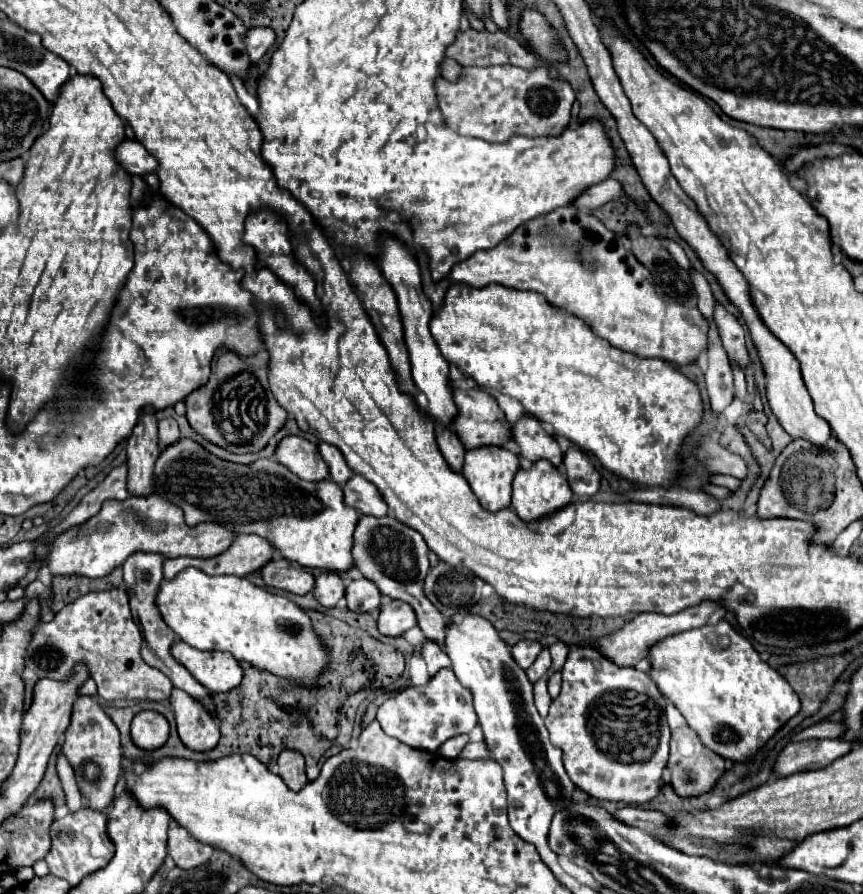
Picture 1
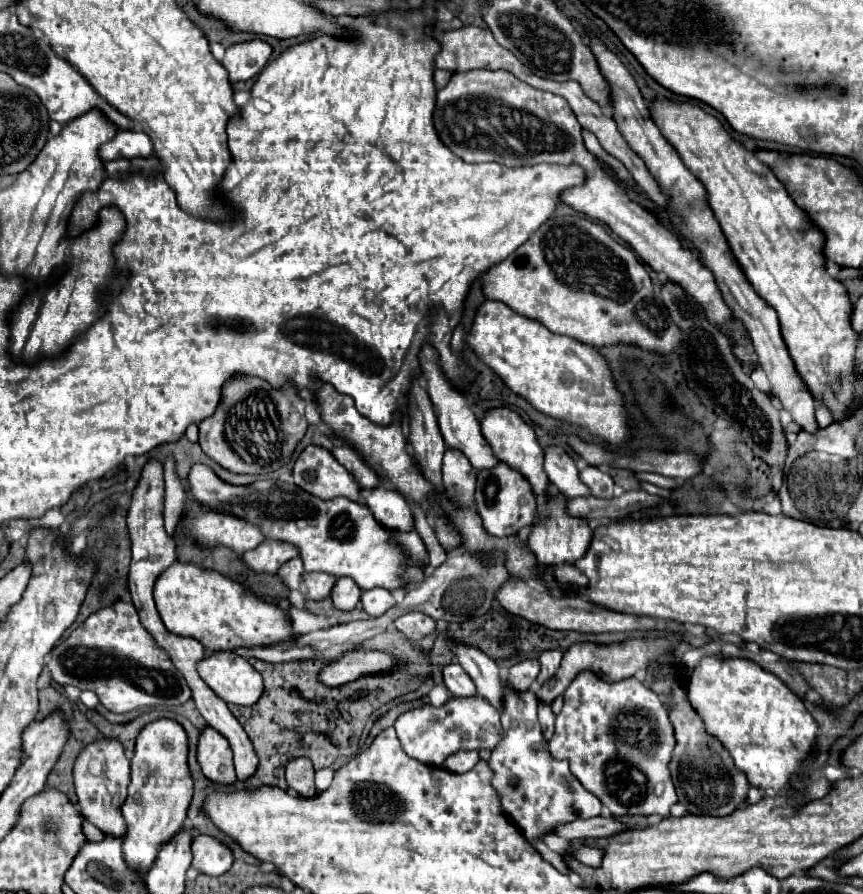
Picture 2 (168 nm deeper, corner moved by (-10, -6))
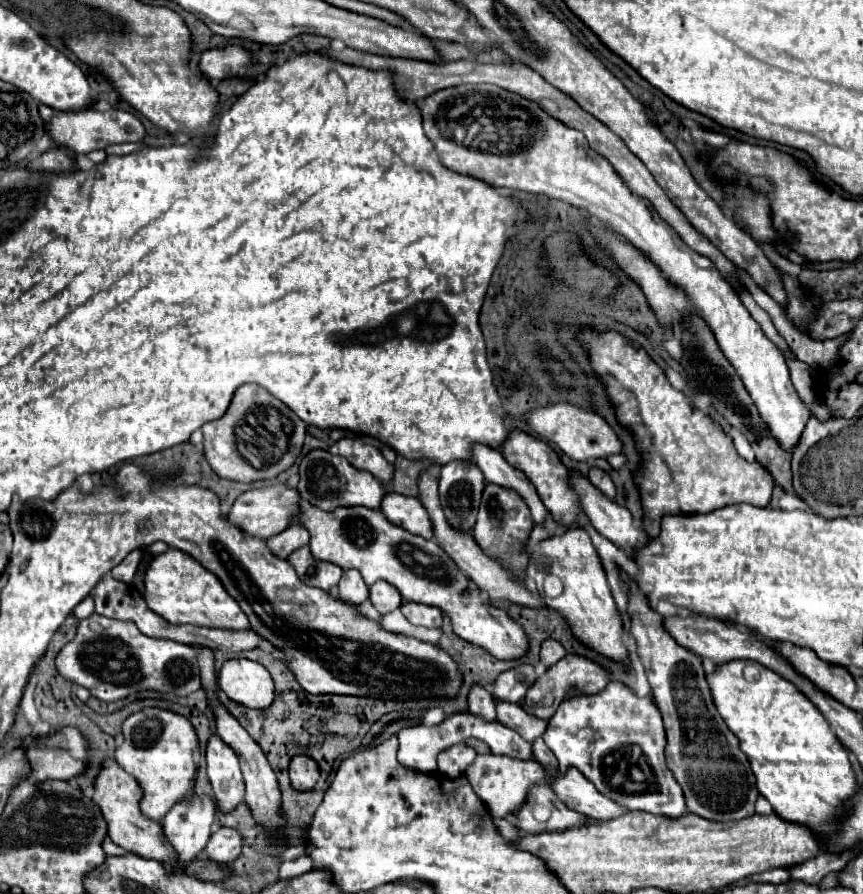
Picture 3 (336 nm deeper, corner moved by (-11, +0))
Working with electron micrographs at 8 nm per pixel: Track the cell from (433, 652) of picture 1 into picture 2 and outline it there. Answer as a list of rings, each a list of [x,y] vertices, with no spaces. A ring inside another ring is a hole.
[[[456,662],[446,664],[442,674],[444,674],[444,684],[452,692],[452,696],[474,696],[476,694],[474,682],[470,680],[470,676],[466,676],[460,664]]]

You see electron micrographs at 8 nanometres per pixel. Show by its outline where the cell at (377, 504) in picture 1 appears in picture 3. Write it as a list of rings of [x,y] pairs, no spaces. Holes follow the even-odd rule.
[[[391,492],[383,498],[381,512],[389,518],[389,522],[403,526],[407,532],[419,534],[423,538],[433,538],[431,518],[417,498],[409,498],[409,496]]]

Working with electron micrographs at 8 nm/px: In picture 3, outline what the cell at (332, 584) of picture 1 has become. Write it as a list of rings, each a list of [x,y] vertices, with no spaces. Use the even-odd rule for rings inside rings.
[[[345,570],[339,582],[339,596],[357,606],[369,598],[369,586],[363,582],[357,570]]]

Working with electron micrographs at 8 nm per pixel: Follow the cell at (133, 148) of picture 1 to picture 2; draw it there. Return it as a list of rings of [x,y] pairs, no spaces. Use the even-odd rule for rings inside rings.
[[[120,130],[114,140],[100,148],[100,156],[104,162],[110,160],[132,160],[132,158],[150,158],[154,154],[154,146],[144,132]]]

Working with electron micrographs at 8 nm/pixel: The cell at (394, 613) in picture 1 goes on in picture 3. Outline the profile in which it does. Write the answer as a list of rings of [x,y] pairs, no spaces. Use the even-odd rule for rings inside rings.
[[[403,602],[401,604],[403,616],[413,624],[413,626],[425,626],[425,628],[437,628],[443,624],[443,614],[435,606],[427,604],[415,604],[415,602]]]

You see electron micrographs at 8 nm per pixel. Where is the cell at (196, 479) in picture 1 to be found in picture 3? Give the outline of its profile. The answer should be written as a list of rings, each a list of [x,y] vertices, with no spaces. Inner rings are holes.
[[[301,502],[299,514],[293,520],[307,526],[311,534],[311,554],[317,560],[333,562],[343,570],[355,568],[361,572],[367,586],[377,580],[393,584],[405,600],[431,604],[441,608],[453,626],[453,632],[487,650],[499,660],[519,660],[529,652],[529,638],[525,630],[503,610],[481,596],[481,590],[471,590],[471,578],[447,558],[447,552],[439,548],[437,542],[409,534],[407,530],[391,524],[381,510],[371,510],[365,506],[335,508],[333,512],[323,512],[309,502]]]

